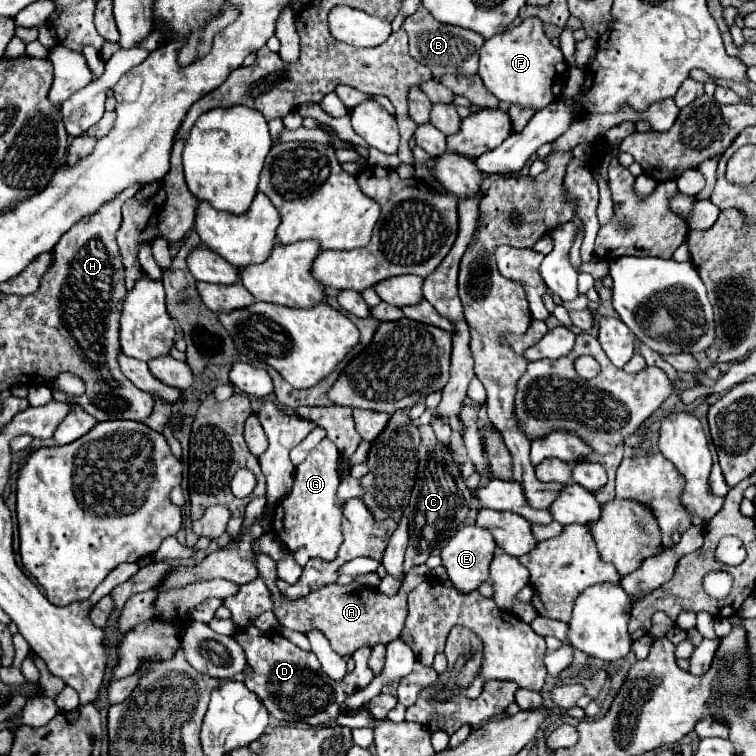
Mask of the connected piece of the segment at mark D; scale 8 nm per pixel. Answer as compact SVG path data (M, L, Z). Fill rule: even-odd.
M248 627L238 631L234 637L246 651L246 661L252 667L252 675L244 677L248 689L252 689L270 715L280 721L304 721L308 725L324 725L338 717L340 705L350 697L356 689L364 689L372 679L372 671L368 667L370 647L360 647L354 653L356 669L348 673L342 681L332 681L320 667L318 657L312 651L302 651L288 639L284 639L278 631L260 631L256 627Z

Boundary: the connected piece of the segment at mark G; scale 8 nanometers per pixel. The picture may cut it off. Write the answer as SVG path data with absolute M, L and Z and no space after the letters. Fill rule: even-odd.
M324 437L318 447L314 447L306 461L296 467L294 473L294 485L290 495L276 507L274 519L272 519L272 531L278 535L278 539L286 545L288 551L298 551L300 547L310 549L312 559L324 559L332 561L336 557L336 551L342 543L342 509L346 501L336 499L336 491L340 485L340 475L338 475L338 461L340 453L336 445Z

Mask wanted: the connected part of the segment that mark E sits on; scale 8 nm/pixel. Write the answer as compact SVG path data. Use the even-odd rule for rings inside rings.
M462 525L456 531L456 535L440 551L442 567L446 569L448 579L454 585L454 589L462 591L462 593L472 593L482 583L488 583L488 569L490 569L494 551L496 551L496 543L488 529L482 529L478 525Z

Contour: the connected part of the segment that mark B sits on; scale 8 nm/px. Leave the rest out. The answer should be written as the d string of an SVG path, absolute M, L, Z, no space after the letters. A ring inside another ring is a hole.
M424 7L406 19L402 29L410 37L410 55L422 65L430 67L434 79L440 79L444 73L460 73L460 75L478 73L478 51L484 43L484 37L476 35L476 31L468 31L454 25L442 25Z

